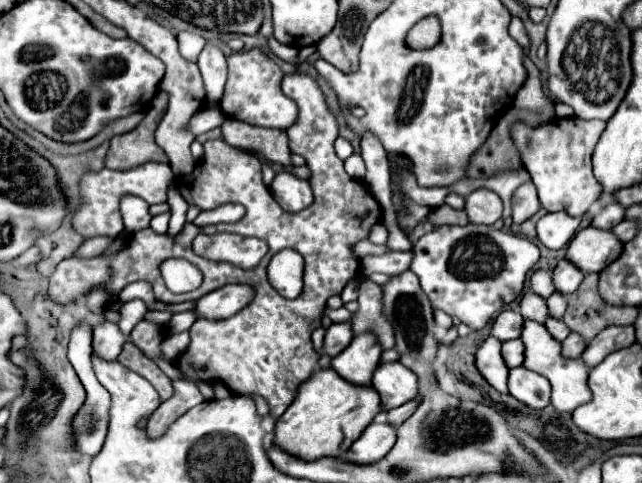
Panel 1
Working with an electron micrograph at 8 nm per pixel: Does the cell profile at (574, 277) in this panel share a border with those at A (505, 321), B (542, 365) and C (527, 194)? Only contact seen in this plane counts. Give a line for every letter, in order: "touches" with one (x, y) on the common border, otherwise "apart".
A: apart
B: apart
C: apart

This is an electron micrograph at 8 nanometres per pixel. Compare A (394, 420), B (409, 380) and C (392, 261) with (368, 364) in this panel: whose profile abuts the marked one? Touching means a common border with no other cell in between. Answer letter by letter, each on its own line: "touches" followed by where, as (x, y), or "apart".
A: apart
B: touches (373, 374)
C: apart

